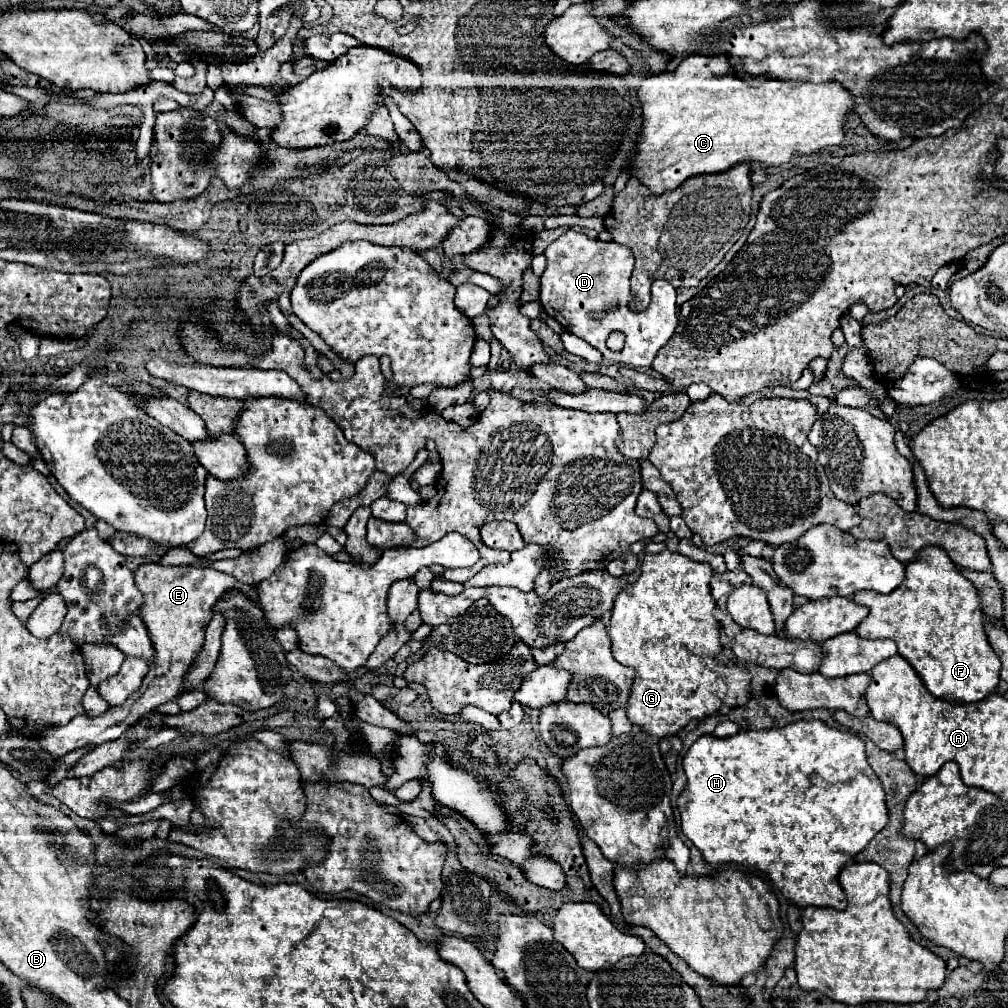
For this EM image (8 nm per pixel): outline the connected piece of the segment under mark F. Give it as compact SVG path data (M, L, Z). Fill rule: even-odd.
M939 546L923 548L915 560L905 566L905 580L891 594L879 594L873 590L859 590L853 600L869 608L869 616L855 628L861 638L891 638L899 646L899 654L919 672L927 690L945 698L951 696L955 702L979 702L991 694L999 684L1001 660L995 656L983 632L983 610L979 604L979 592L975 586L957 570L947 552Z

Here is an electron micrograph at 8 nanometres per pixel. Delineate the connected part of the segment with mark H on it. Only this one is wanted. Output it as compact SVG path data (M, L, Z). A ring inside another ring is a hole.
M801 720L787 724L783 728L769 728L769 730L741 730L735 736L729 738L717 738L717 736L701 736L685 754L683 768L687 774L687 786L683 794L677 800L679 814L681 814L681 830L683 834L701 850L703 858L709 864L739 864L745 868L755 868L765 872L771 882L781 890L781 894L791 900L795 906L829 906L835 910L845 910L845 892L839 886L839 872L845 866L847 860L857 856L869 840L887 824L887 808L885 808L885 792L881 788L881 782L877 780L875 772L867 764L865 756L865 744L863 740L845 730L829 728L821 720Z

